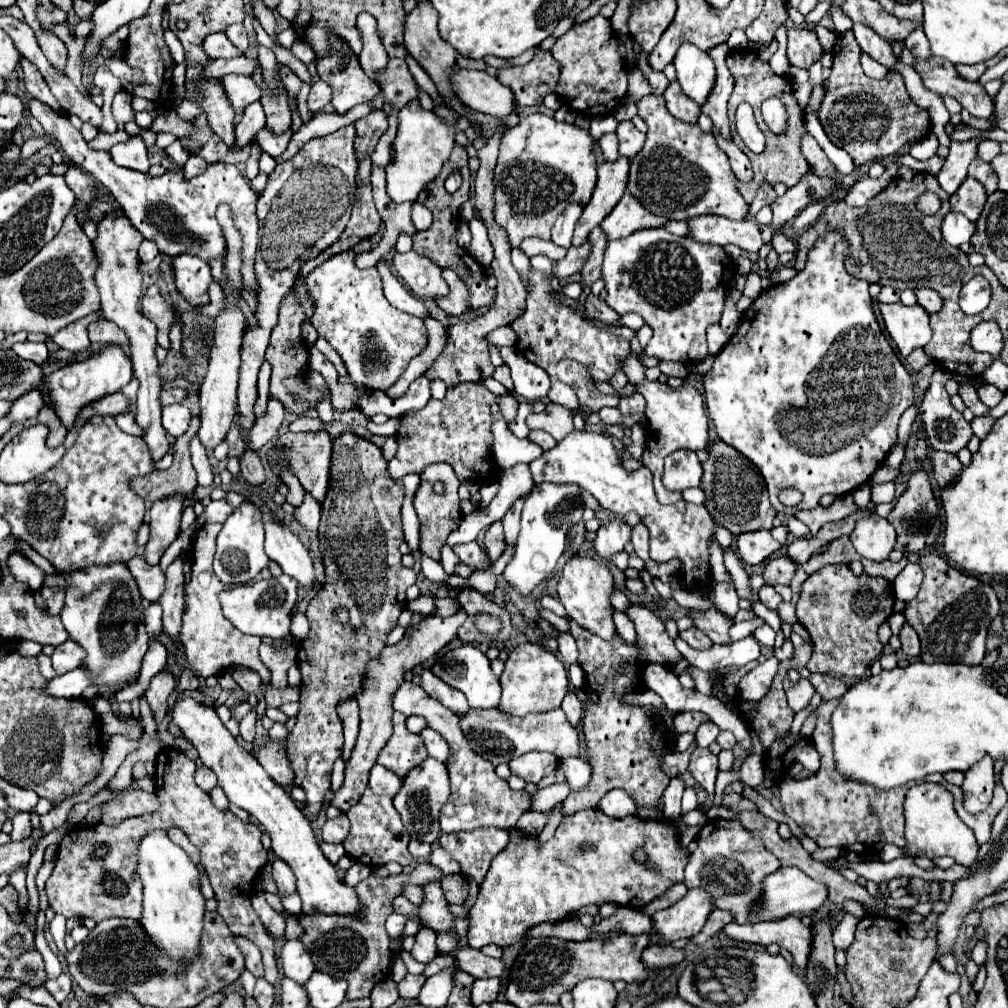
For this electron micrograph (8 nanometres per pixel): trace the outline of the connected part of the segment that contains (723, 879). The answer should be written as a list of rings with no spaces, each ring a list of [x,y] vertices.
[[[709,820],[701,828],[697,842],[699,846],[689,856],[689,864],[685,868],[685,886],[709,890],[717,908],[729,910],[739,924],[747,924],[749,906],[761,898],[761,878],[767,878],[781,868],[779,858],[737,820]]]

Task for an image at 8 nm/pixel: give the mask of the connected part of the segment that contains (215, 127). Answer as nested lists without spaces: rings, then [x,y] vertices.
[[[221,80],[209,82],[205,86],[205,94],[201,94],[201,110],[207,116],[211,130],[223,138],[227,146],[233,146],[233,120],[235,110],[229,106],[229,98],[225,98],[225,90],[221,90]]]

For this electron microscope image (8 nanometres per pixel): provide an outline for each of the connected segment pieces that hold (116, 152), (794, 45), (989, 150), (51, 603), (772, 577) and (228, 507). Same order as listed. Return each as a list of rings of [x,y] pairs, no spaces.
[[[133,136],[127,142],[115,144],[111,148],[111,158],[117,166],[129,168],[129,170],[139,170],[139,172],[149,172],[149,156],[147,148],[143,144],[141,136]]]
[[[791,28],[789,30],[789,44],[787,44],[787,60],[791,66],[809,68],[813,62],[821,58],[821,44],[817,34],[807,28]]]
[[[983,140],[981,144],[979,144],[979,158],[981,160],[985,160],[985,162],[991,162],[997,154],[1001,152],[1001,146],[999,146],[999,142],[993,142],[993,140]]]
[[[41,588],[41,596],[43,596],[43,600],[45,600],[45,604],[47,604],[47,612],[49,614],[59,614],[61,612],[61,608],[63,608],[63,594],[53,594],[53,590],[45,590],[45,588]]]
[[[777,556],[777,558],[769,560],[769,564],[765,566],[763,576],[765,576],[767,584],[771,584],[771,586],[789,584],[793,574],[797,572],[797,568],[799,568],[799,564],[793,562],[789,556]]]
[[[229,492],[225,499],[218,501],[211,501],[207,506],[205,506],[203,516],[197,518],[199,524],[207,524],[207,522],[221,522],[225,520],[233,510],[235,506],[239,506],[241,502],[245,502],[247,498],[245,496],[239,496],[235,492]]]

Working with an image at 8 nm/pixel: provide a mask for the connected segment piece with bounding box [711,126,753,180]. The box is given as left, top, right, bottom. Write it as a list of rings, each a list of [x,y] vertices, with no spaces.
[[[715,126],[711,128],[711,134],[715,136],[717,146],[731,158],[729,162],[731,162],[731,170],[735,172],[735,176],[737,176],[739,180],[751,180],[753,174],[751,174],[751,162],[749,162],[749,158],[747,158],[731,140],[723,138]]]

